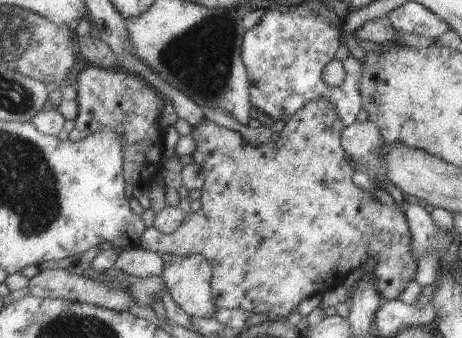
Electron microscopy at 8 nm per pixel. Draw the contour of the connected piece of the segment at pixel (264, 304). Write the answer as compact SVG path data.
M326 99L307 104L307 106L298 111L295 116L286 122L284 130L274 140L267 144L261 144L261 146L245 140L241 132L235 132L209 120L203 120L199 126L193 128L193 138L197 140L194 161L199 166L202 166L205 174L207 174L205 186L201 190L200 200L202 208L197 212L187 213L185 221L175 233L161 233L153 226L145 229L142 245L140 246L155 253L173 254L178 257L203 254L214 269L212 290L216 298L216 306L219 309L242 309L249 313L260 313L267 315L269 321L287 322L289 316L293 312L296 312L297 306L301 304L301 301L318 293L322 295L333 289L335 285L341 284L353 270L363 266L367 258L376 259L372 278L376 281L379 295L387 301L396 300L401 296L401 292L405 290L407 284L416 281L418 274L417 268L420 263L413 251L414 239L411 233L411 226L409 220L407 220L403 206L395 203L391 206L385 206L383 202L376 200L371 191L365 191L355 184L355 182L351 182L353 165L349 164L351 158L345 151L341 141L341 134L345 128L346 126L341 121L341 118L339 118L335 106L331 105L330 101Z

